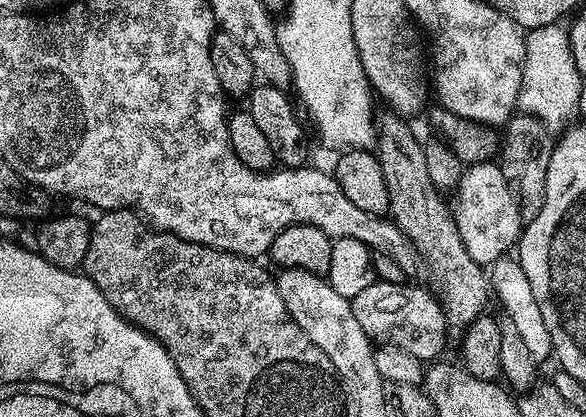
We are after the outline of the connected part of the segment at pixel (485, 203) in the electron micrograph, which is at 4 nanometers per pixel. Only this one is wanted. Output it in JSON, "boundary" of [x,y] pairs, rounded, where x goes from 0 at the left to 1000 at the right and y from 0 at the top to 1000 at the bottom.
{"boundary":[[[843,384],[799,393],[788,408],[773,463],[776,542],[804,619],[817,635],[834,640],[850,616],[870,609],[896,547],[896,532],[886,506],[886,475],[850,393]]]}

